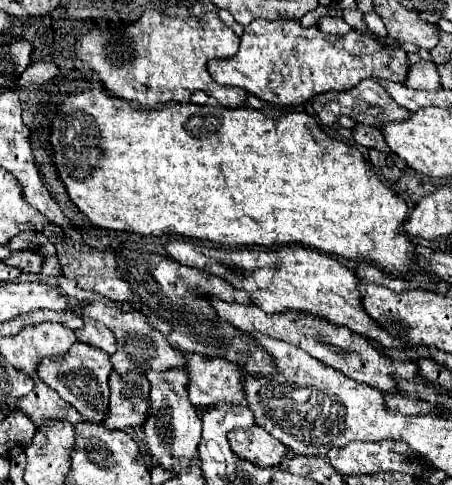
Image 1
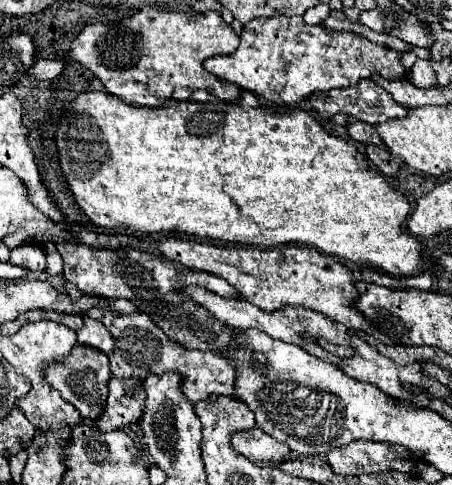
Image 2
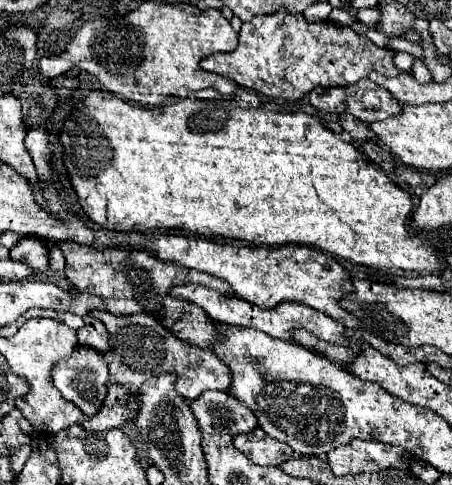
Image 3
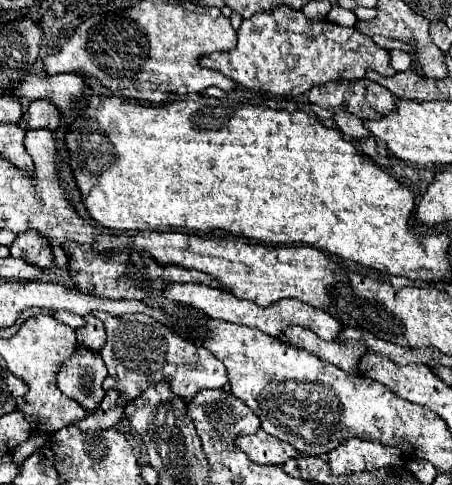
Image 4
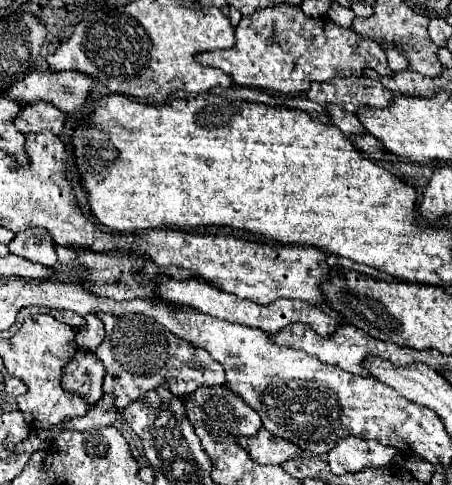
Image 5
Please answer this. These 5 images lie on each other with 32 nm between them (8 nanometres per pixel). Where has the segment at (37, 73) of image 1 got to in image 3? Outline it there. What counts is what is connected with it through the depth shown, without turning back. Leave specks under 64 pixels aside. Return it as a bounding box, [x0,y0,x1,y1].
[38,2,238,106]

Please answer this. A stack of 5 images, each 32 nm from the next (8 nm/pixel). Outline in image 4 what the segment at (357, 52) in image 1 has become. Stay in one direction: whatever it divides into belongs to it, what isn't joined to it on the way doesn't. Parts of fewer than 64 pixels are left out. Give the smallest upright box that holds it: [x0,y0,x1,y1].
[200,8,396,98]

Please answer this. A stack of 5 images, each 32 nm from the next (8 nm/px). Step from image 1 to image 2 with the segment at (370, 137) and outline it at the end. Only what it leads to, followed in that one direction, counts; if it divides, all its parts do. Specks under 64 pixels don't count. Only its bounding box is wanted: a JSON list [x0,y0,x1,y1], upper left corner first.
[348,120,384,148]

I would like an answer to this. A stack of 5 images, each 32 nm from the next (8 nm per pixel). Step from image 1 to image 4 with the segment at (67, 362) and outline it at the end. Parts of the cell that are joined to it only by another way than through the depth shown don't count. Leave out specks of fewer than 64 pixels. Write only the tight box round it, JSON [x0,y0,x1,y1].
[56,348,108,414]

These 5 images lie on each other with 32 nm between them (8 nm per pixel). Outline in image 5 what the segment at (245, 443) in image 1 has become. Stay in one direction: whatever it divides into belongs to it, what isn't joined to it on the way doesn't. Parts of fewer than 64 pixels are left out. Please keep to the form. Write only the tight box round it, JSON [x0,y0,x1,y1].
[240,428,300,464]

